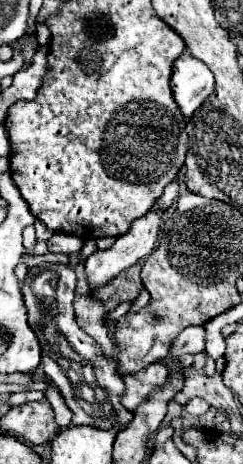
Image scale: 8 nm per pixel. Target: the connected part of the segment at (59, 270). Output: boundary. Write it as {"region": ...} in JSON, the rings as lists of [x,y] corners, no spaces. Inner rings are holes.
{"region":[[[45,264],[27,272],[23,282],[23,300],[29,312],[29,326],[35,330],[41,342],[41,368],[47,378],[59,388],[65,396],[65,404],[73,412],[75,426],[93,426],[101,430],[109,430],[115,424],[119,430],[131,424],[133,414],[123,408],[121,398],[125,390],[123,378],[115,374],[115,362],[107,362],[101,346],[85,334],[75,318],[73,310],[73,290],[75,290],[75,272],[63,264]],[[87,366],[91,374],[87,374]],[[103,400],[103,404],[99,404]]]}

